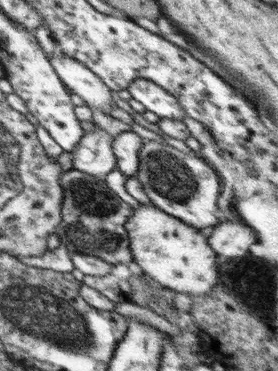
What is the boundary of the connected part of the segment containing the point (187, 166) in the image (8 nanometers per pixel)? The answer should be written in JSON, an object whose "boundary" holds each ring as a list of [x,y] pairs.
{"boundary":[[[153,140],[143,144],[139,153],[140,164],[135,176],[142,183],[153,205],[195,229],[217,226],[217,221],[219,221],[217,197],[221,191],[220,179],[198,153],[177,151],[169,144],[163,145]]]}

